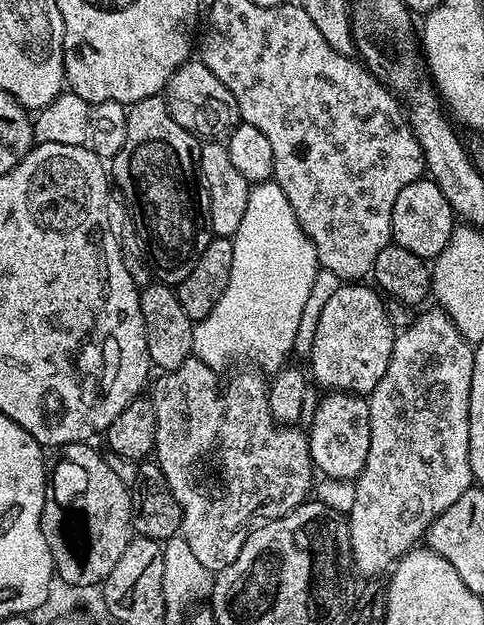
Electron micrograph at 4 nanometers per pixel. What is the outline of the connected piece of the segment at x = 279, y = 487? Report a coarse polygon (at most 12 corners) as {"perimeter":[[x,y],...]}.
{"perimeter":[[193,357],[151,384],[154,459],[213,573],[311,496],[265,378]]}

